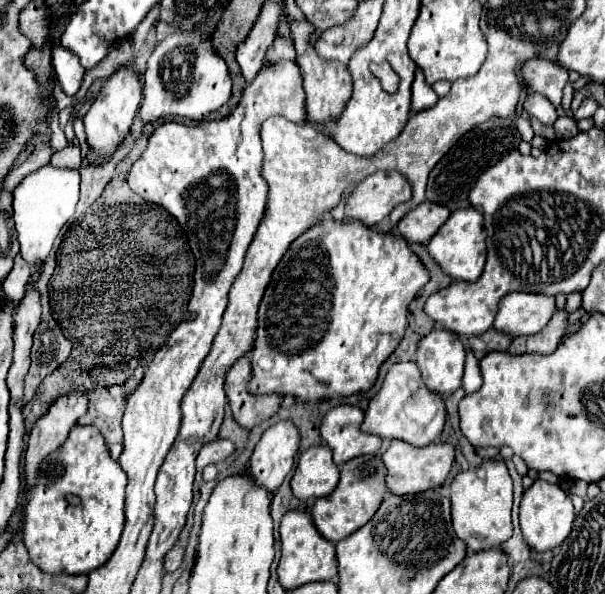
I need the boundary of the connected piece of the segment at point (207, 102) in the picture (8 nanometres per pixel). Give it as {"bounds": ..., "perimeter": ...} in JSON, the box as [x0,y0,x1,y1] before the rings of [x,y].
{"bounds":[139,27,231,123],"perimeter":[[[195,27],[195,31],[179,31],[165,37],[151,53],[143,74],[143,101],[139,119],[153,123],[167,115],[187,119],[205,119],[231,97],[231,77],[223,57],[211,43],[213,29]]]}

